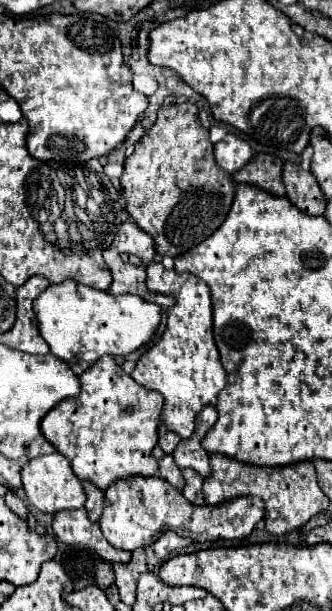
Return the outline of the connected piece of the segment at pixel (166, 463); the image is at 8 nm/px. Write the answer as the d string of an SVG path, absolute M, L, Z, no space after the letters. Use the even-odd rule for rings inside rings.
M155 447L153 449L153 457L159 461L159 475L165 477L171 485L175 485L177 489L183 489L183 475L181 475L181 469L175 465L173 461L173 455L167 455L161 447Z

